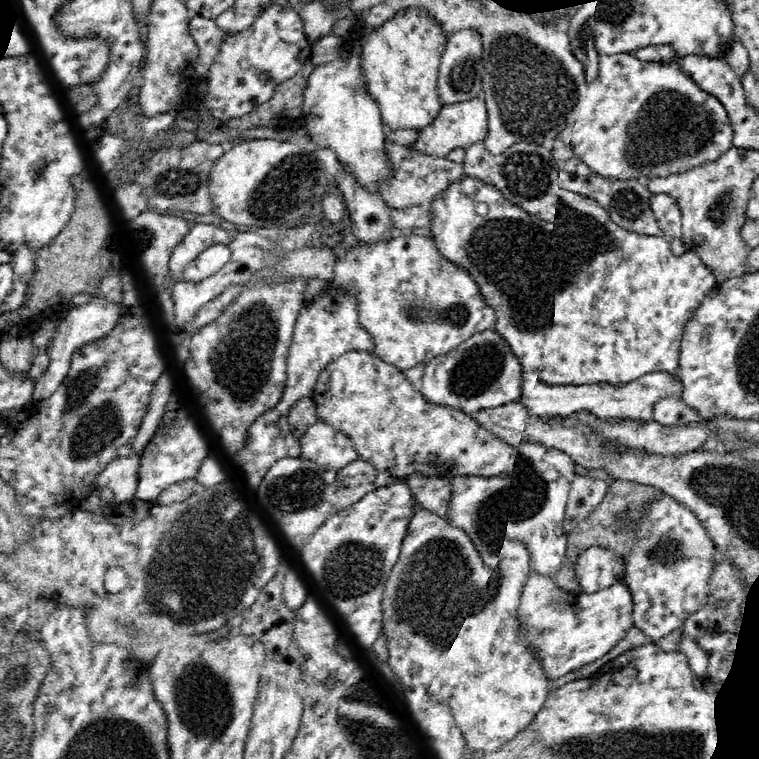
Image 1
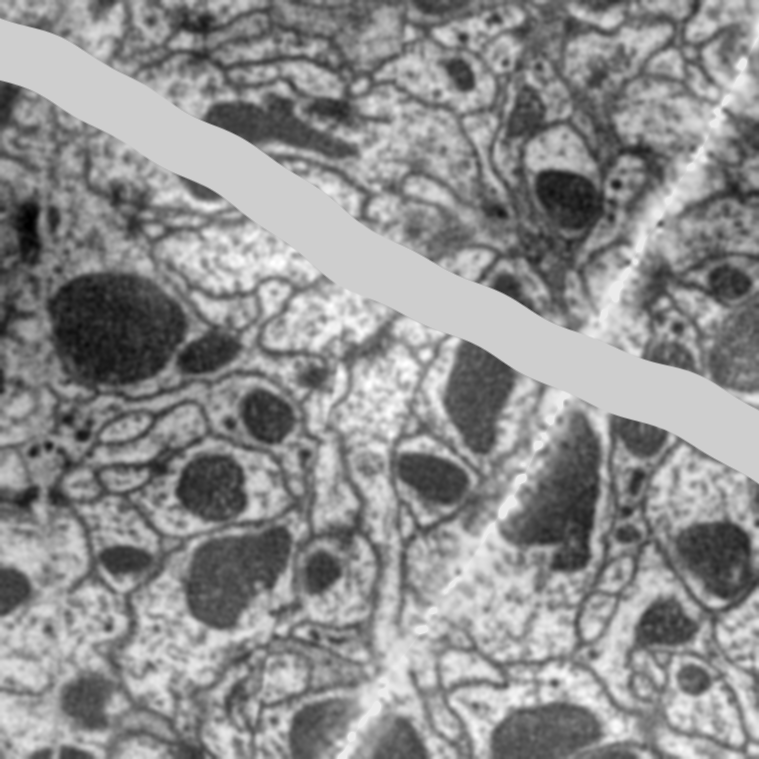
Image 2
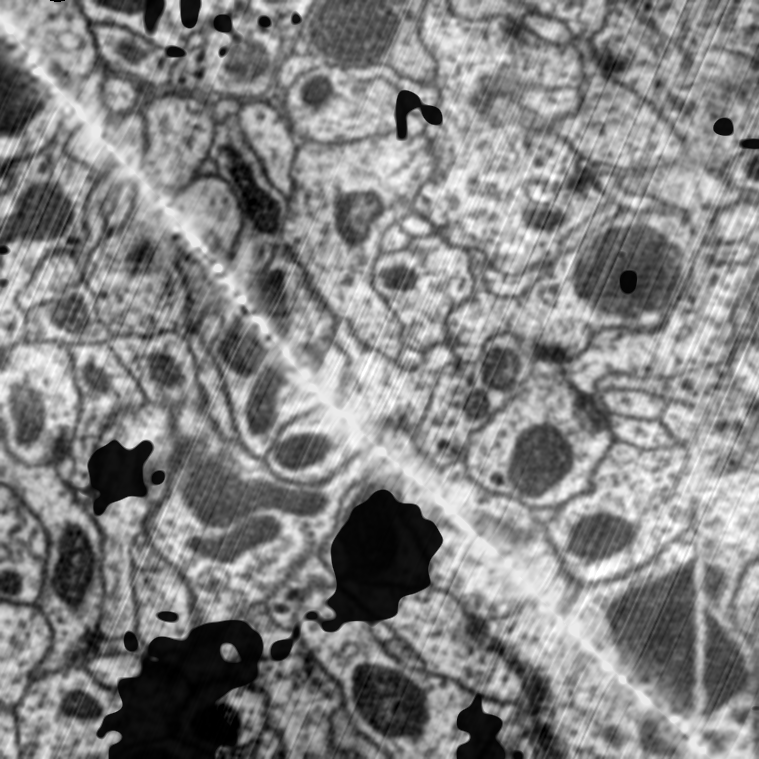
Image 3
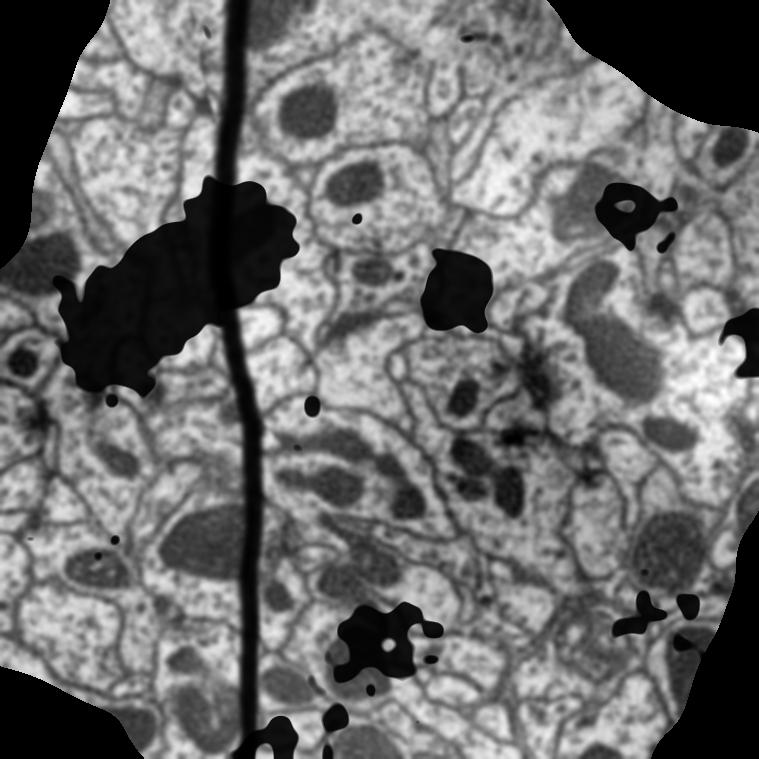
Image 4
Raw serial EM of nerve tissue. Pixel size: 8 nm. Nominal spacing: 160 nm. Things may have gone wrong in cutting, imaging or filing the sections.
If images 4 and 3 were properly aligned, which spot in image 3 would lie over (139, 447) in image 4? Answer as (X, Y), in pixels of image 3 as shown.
(202, 584)

